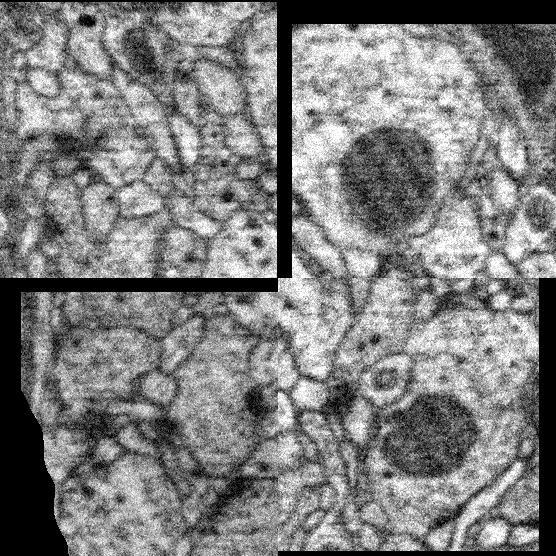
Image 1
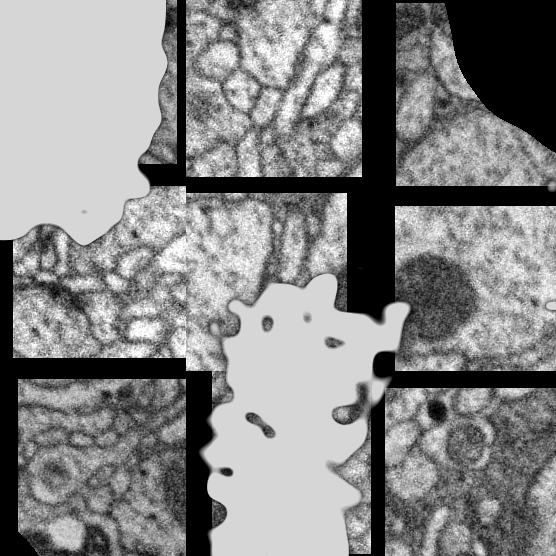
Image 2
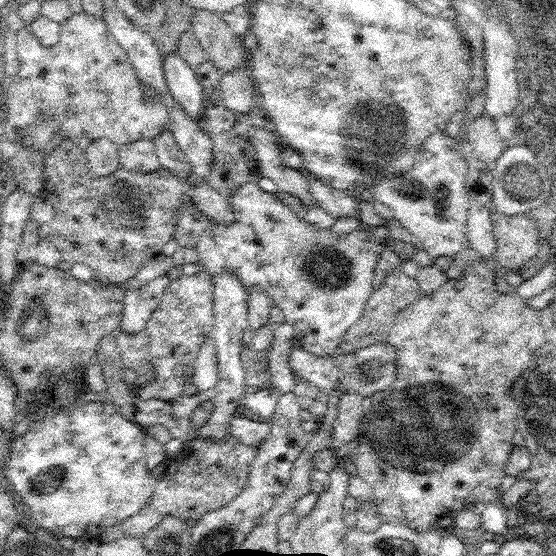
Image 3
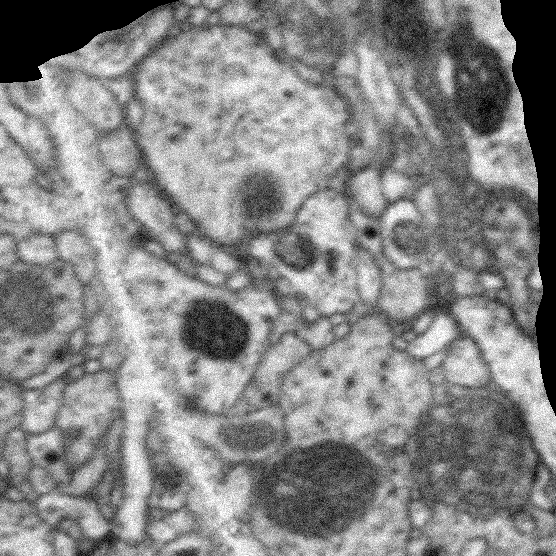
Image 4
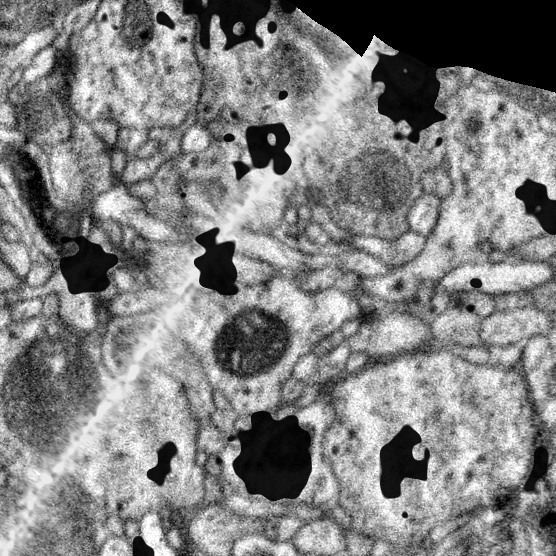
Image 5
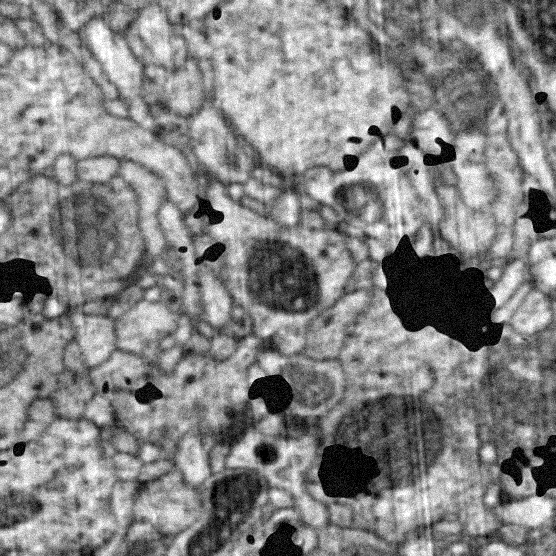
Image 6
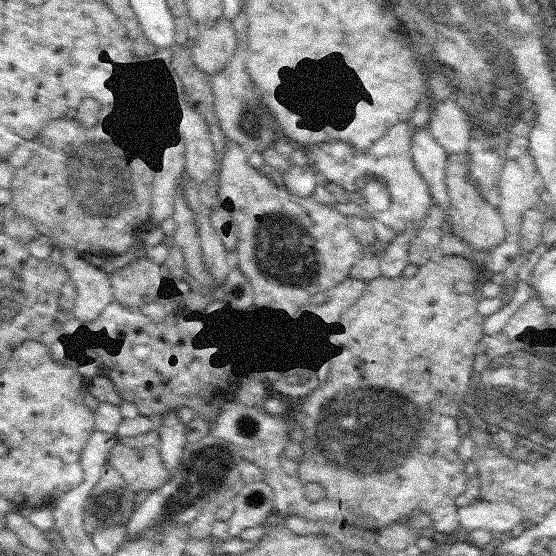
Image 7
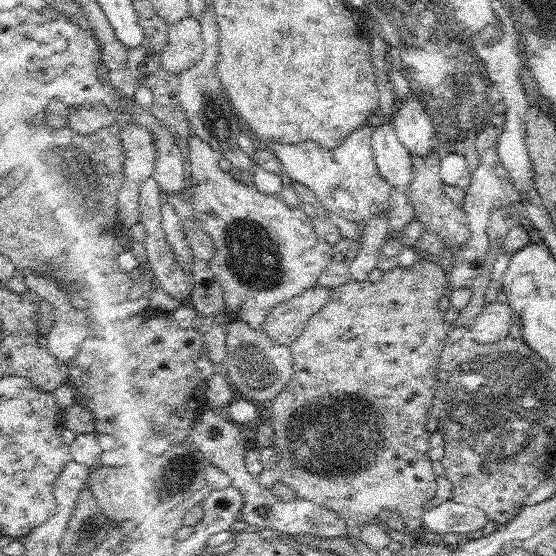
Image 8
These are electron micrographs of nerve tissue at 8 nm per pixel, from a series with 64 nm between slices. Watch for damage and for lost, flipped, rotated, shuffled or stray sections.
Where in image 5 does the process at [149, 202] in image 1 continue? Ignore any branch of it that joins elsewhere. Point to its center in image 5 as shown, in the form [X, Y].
[422, 216]

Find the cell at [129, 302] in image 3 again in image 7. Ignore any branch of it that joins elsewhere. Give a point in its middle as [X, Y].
[94, 294]

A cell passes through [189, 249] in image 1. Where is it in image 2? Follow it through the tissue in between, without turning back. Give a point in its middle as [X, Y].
[217, 165]

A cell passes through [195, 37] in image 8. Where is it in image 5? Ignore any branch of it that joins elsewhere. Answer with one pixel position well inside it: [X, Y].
[461, 327]

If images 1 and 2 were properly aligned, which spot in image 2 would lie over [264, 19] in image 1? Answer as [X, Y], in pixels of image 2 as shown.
[491, 119]

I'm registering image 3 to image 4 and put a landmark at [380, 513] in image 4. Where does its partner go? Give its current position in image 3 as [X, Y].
[483, 454]

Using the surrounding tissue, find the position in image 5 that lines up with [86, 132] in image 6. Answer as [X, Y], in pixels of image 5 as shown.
[465, 221]

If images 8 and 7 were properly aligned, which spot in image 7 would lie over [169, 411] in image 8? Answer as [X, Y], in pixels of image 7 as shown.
[203, 405]

